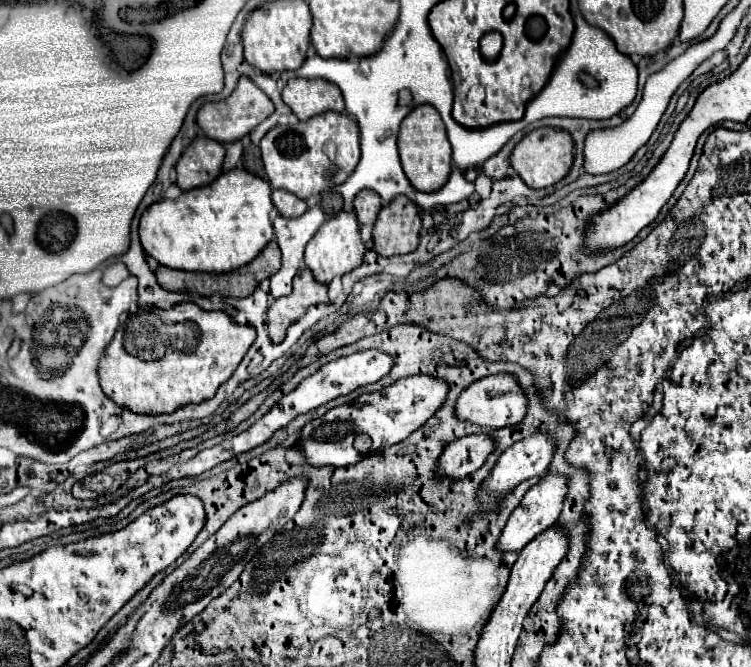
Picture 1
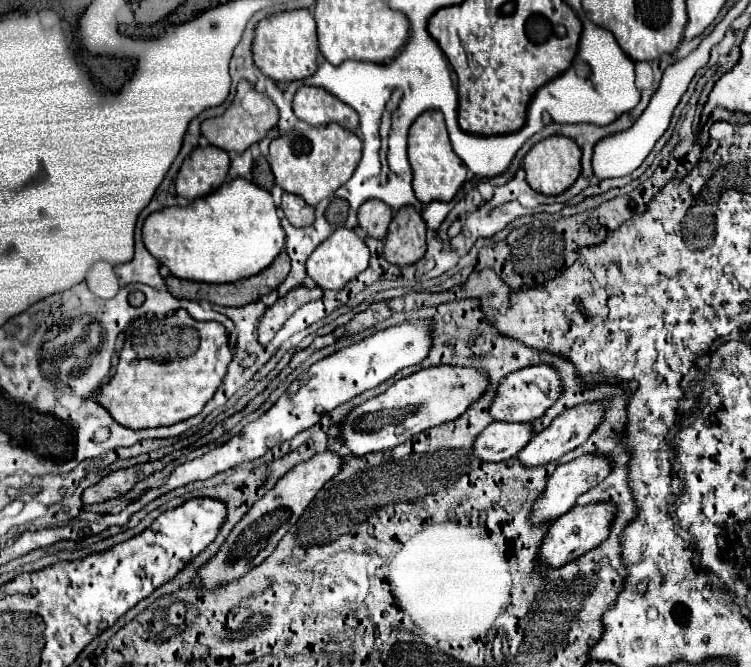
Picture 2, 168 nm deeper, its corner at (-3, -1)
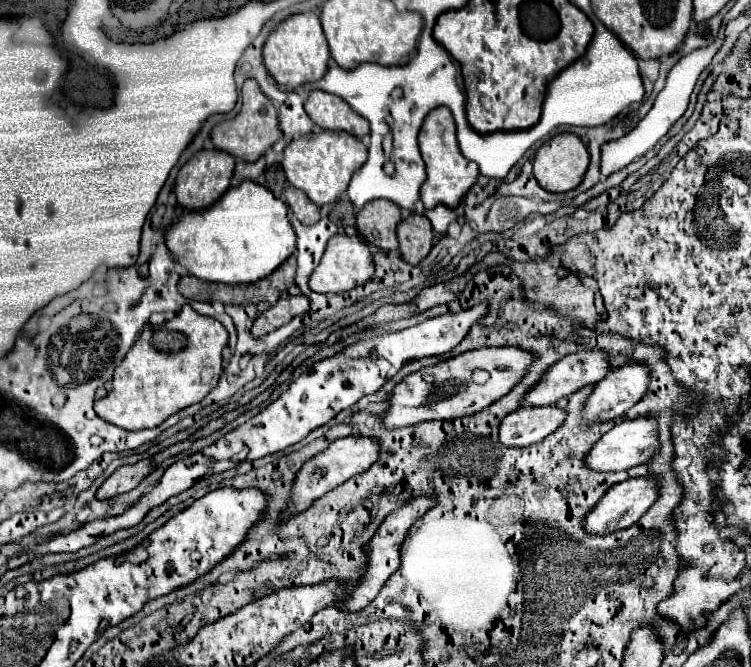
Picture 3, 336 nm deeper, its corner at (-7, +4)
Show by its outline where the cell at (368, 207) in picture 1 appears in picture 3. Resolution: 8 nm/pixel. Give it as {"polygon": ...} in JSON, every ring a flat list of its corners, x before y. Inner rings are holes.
{"polygon":[[386,199,366,203,364,209,356,215,356,227,360,235,368,243,384,251,398,247,398,241,396,241,398,221,400,221,400,207,396,207,396,203]]}

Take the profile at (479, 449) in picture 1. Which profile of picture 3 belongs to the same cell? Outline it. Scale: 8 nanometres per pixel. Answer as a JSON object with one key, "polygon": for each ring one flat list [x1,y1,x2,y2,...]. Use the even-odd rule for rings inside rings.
{"polygon":[[520,407,500,421,498,439,504,447,530,447,556,431,564,421,558,407]]}

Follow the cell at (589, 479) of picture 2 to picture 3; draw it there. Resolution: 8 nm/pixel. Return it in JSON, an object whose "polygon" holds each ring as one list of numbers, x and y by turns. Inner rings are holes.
{"polygon":[[626,419,616,427,612,427,606,435,602,435,592,445,592,449,584,457,584,465,592,471,616,473,616,471,626,471,630,467,646,463,656,451,658,451,658,429,654,419,634,419,634,421]]}

